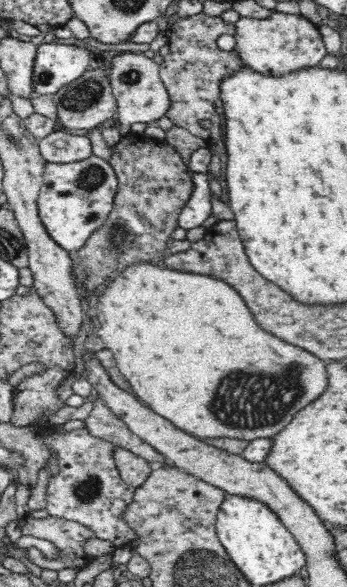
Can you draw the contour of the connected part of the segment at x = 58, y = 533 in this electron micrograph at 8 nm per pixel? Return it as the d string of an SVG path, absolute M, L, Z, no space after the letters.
M30 516L16 520L23 535L31 535L52 542L58 550L56 557L47 557L36 548L29 548L25 553L29 560L42 569L61 570L62 568L82 569L93 557L83 552L81 546L92 536L91 530L74 521L57 519L49 516L45 520L35 520Z

